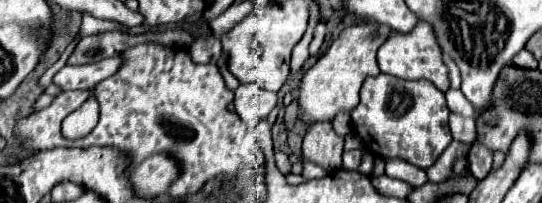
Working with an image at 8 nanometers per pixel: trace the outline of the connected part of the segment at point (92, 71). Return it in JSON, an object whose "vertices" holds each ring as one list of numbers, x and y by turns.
{"vertices":[[119,56,100,60,97,64,81,64,81,66,65,64,53,76,53,84,59,86,61,90,90,90,103,78,115,74,115,68,119,68]]}

